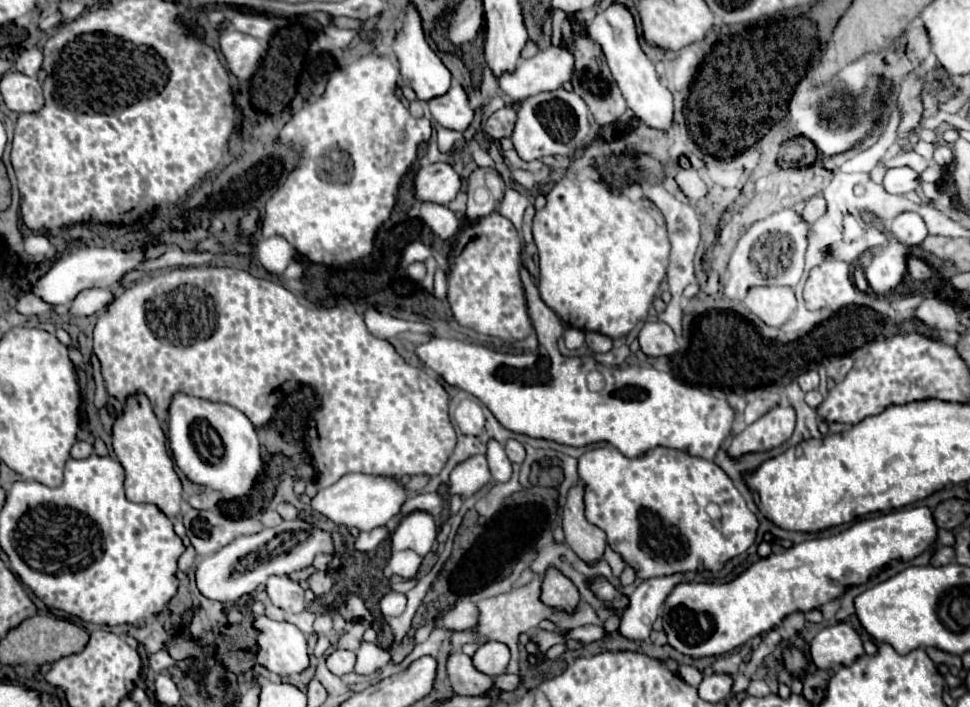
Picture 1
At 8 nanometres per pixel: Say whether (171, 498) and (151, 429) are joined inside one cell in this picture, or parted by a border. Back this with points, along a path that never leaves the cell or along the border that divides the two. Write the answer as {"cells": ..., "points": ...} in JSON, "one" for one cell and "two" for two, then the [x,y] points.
{"cells":"one","points":[[163,469],[161,439]]}

